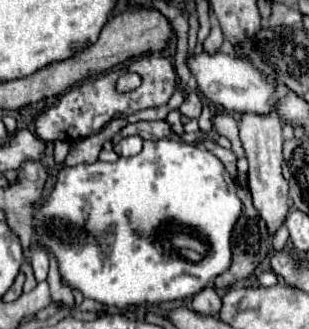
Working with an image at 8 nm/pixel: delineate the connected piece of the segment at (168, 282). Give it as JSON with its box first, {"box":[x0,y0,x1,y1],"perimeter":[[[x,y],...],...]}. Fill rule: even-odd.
{"box":[34,138,242,308],"perimeter":[[[160,138],[160,140],[146,140],[142,150],[136,156],[130,158],[118,158],[116,162],[102,162],[96,160],[92,164],[78,164],[78,166],[62,166],[62,170],[56,176],[56,184],[52,192],[38,204],[34,212],[34,234],[36,242],[50,254],[56,256],[58,260],[58,270],[62,276],[62,282],[70,286],[72,290],[82,292],[84,298],[92,298],[104,306],[116,306],[116,308],[126,308],[126,306],[138,306],[138,304],[158,304],[158,302],[174,302],[174,300],[184,300],[188,296],[198,294],[206,284],[214,282],[218,274],[226,272],[232,262],[232,252],[230,252],[230,238],[234,224],[242,216],[242,200],[236,194],[238,184],[236,180],[226,172],[224,164],[208,150],[202,146],[186,144],[180,142],[178,138]],[[144,206],[150,206],[150,212],[144,214]],[[80,218],[84,218],[84,230],[86,232],[98,232],[98,236],[88,236],[86,240],[76,242],[72,232],[82,232],[80,228]]]}

